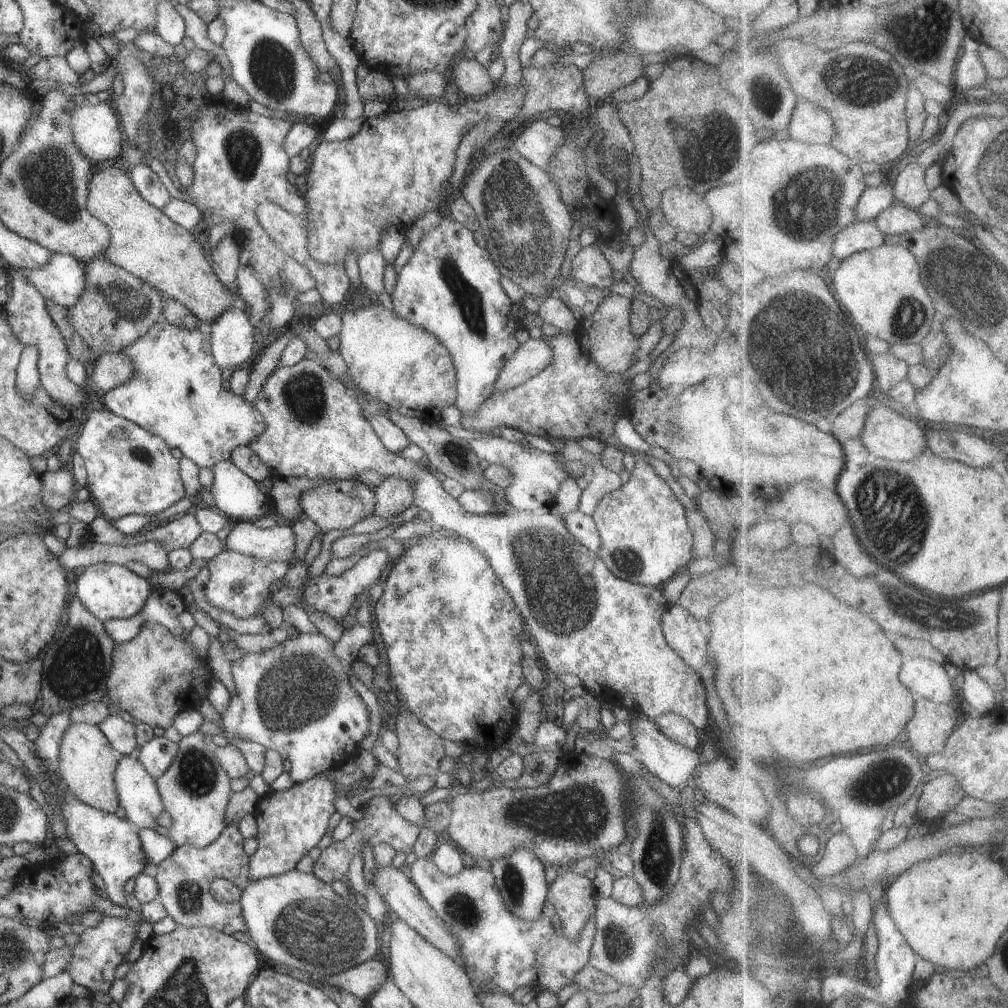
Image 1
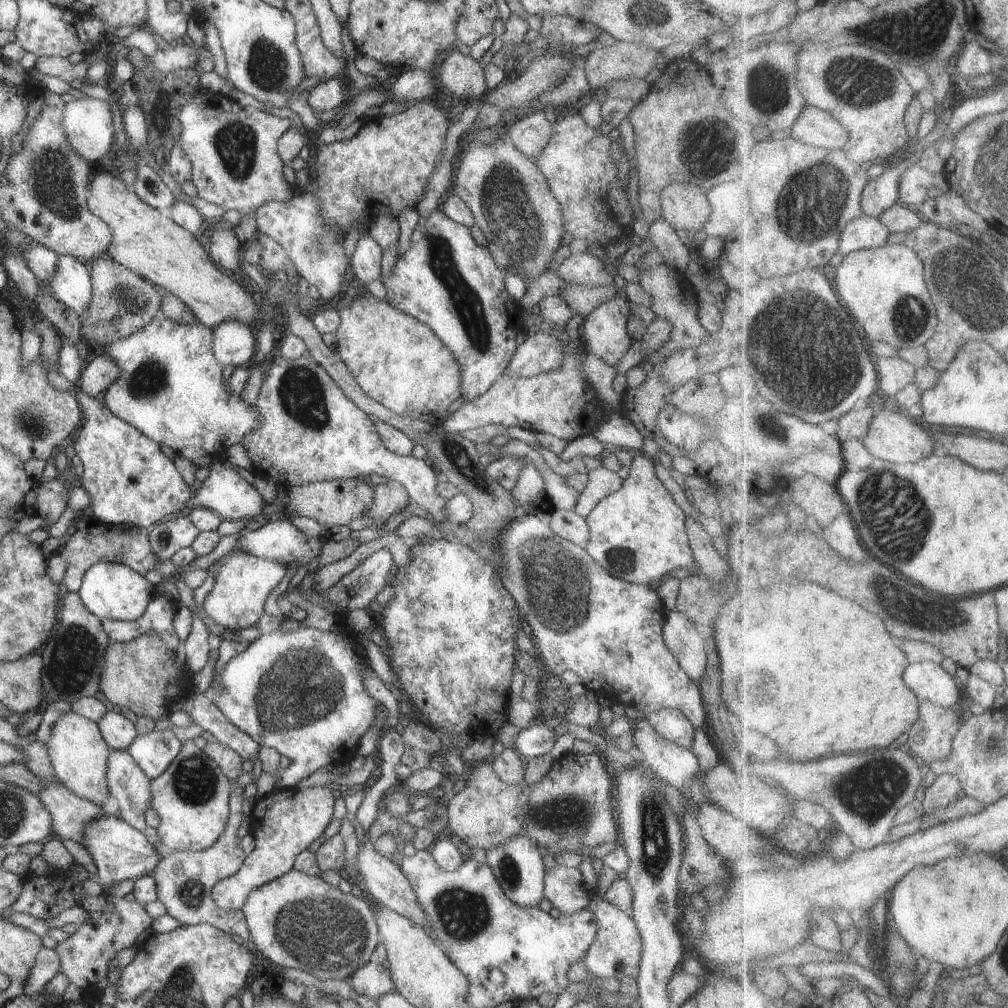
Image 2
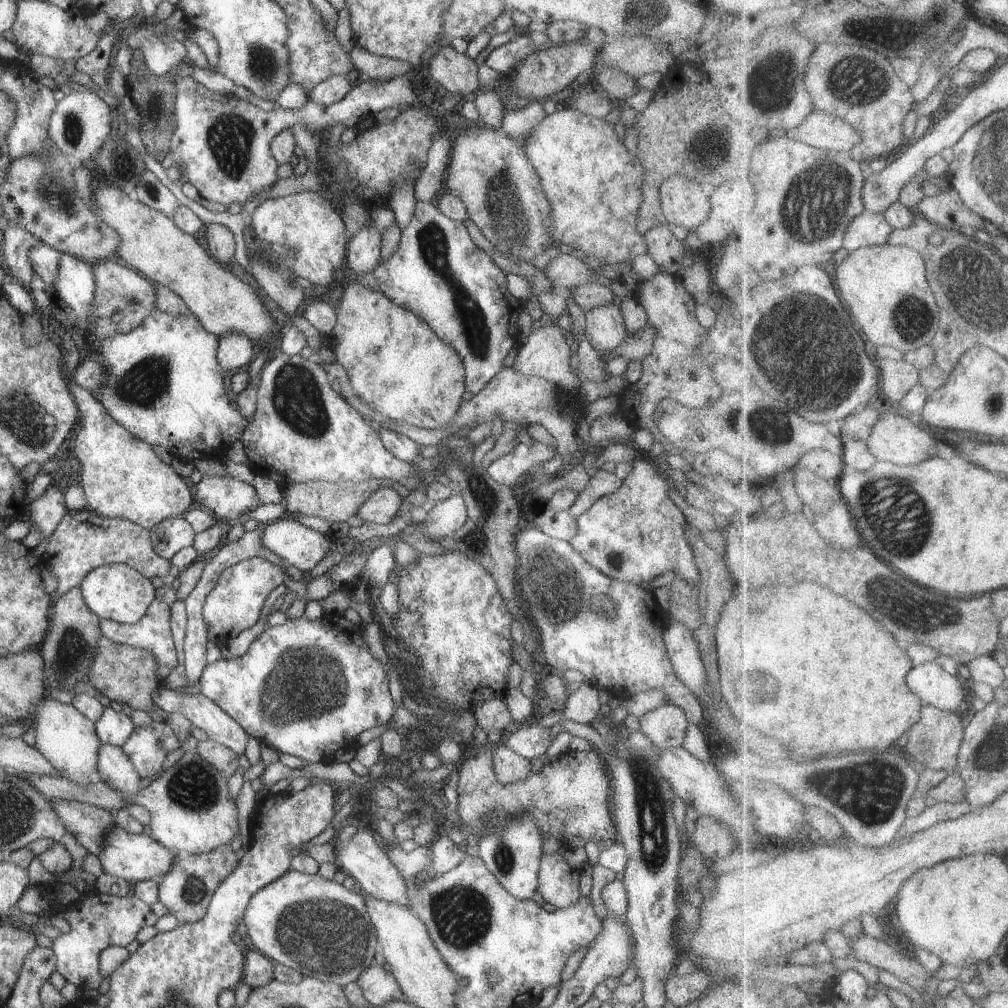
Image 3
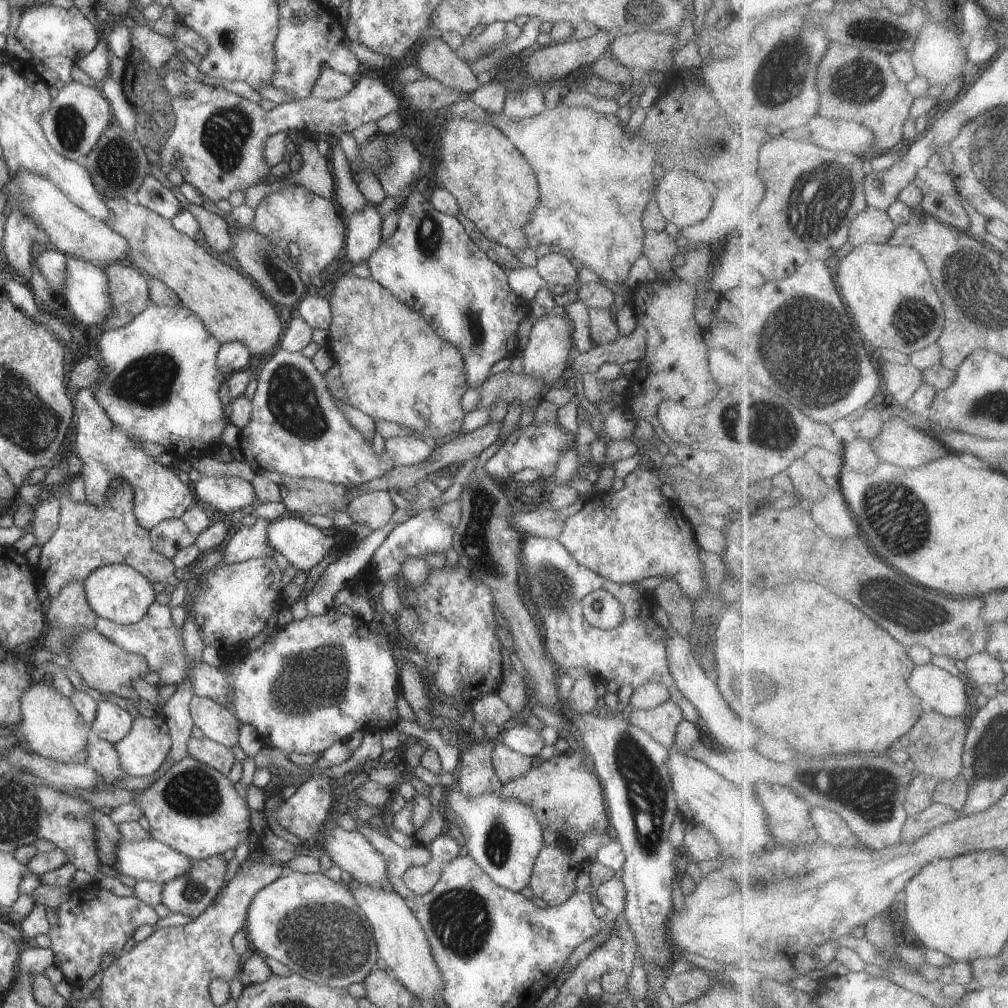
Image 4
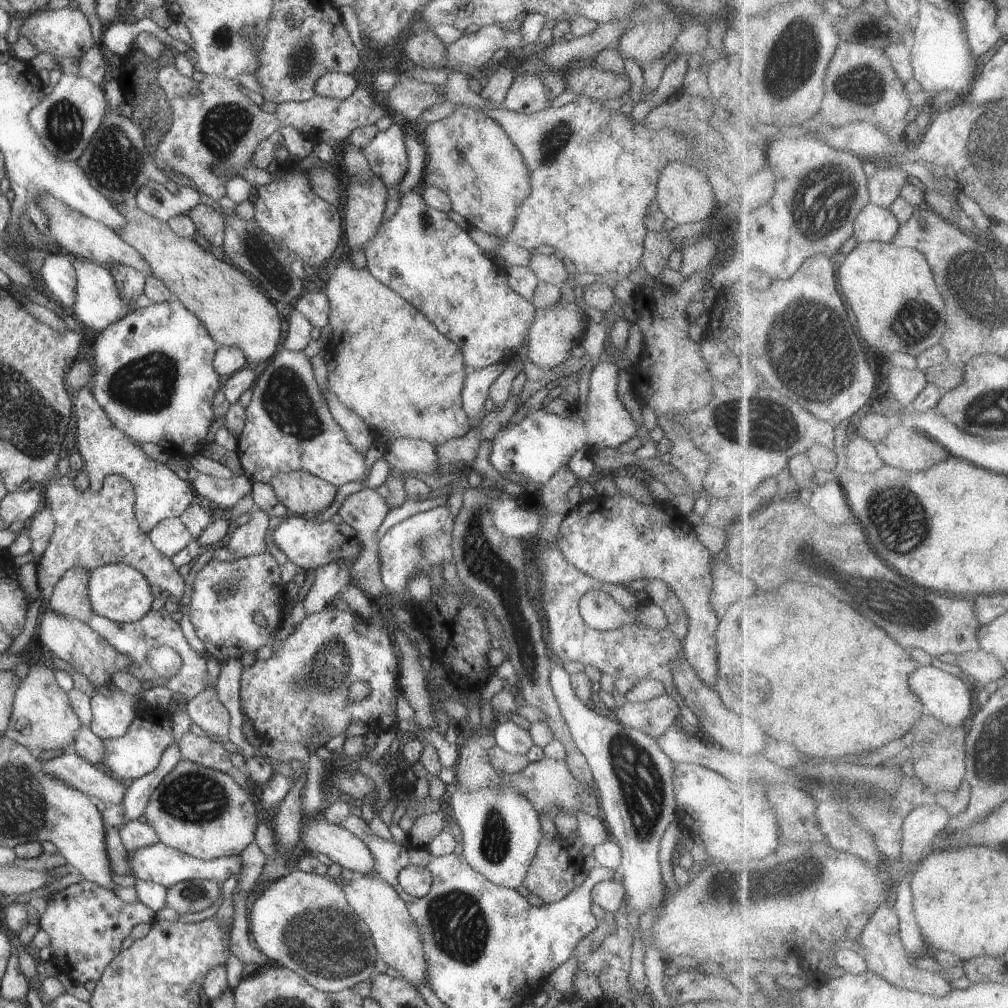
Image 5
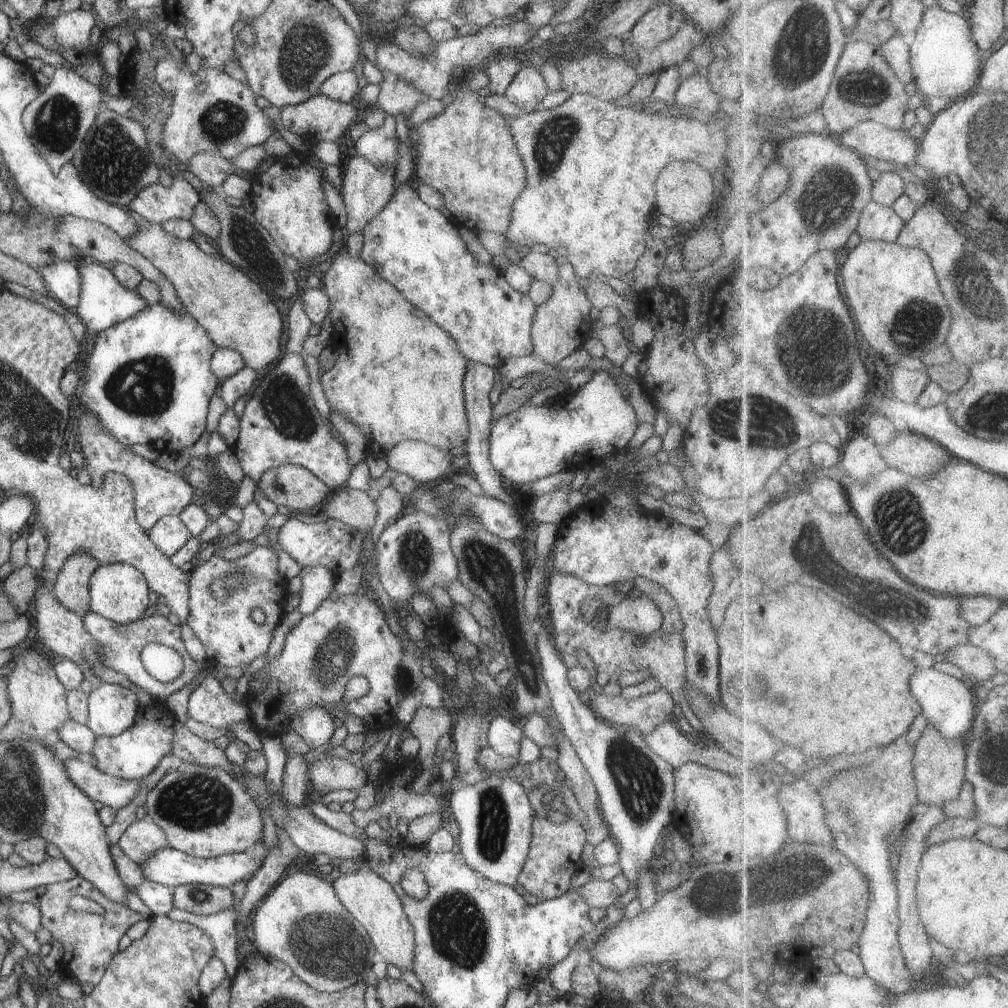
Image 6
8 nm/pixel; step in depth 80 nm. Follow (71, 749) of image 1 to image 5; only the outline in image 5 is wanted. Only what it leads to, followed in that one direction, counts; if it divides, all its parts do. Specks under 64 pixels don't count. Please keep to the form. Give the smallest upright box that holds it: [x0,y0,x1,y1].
[2,660,84,754]

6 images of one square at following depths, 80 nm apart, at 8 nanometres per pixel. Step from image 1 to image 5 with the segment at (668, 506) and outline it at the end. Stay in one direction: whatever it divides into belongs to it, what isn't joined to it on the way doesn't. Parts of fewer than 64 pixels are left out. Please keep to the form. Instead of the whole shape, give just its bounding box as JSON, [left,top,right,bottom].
[554,492,722,688]

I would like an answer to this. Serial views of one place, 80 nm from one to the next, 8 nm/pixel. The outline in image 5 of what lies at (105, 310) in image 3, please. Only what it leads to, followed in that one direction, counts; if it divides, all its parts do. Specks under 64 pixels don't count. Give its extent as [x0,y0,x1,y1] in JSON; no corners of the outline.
[109,263,145,310]

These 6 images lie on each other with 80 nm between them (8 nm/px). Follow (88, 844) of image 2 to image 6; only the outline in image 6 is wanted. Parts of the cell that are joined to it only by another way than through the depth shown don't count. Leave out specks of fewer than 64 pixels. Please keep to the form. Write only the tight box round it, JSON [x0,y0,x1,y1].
[141,808,277,888]

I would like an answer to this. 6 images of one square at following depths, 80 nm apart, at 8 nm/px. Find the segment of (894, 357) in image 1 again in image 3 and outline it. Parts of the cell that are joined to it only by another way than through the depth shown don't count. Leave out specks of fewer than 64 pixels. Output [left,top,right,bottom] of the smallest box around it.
[879,358,921,404]

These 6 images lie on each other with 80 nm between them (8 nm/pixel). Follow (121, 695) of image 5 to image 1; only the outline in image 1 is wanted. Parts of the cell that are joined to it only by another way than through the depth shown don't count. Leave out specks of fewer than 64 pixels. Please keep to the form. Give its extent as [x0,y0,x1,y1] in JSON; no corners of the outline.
[99,715,138,756]

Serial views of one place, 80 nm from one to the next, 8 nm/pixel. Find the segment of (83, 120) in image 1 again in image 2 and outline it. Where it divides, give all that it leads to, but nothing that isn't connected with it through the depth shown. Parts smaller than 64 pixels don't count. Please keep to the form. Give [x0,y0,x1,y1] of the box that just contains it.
[63,97,115,162]

